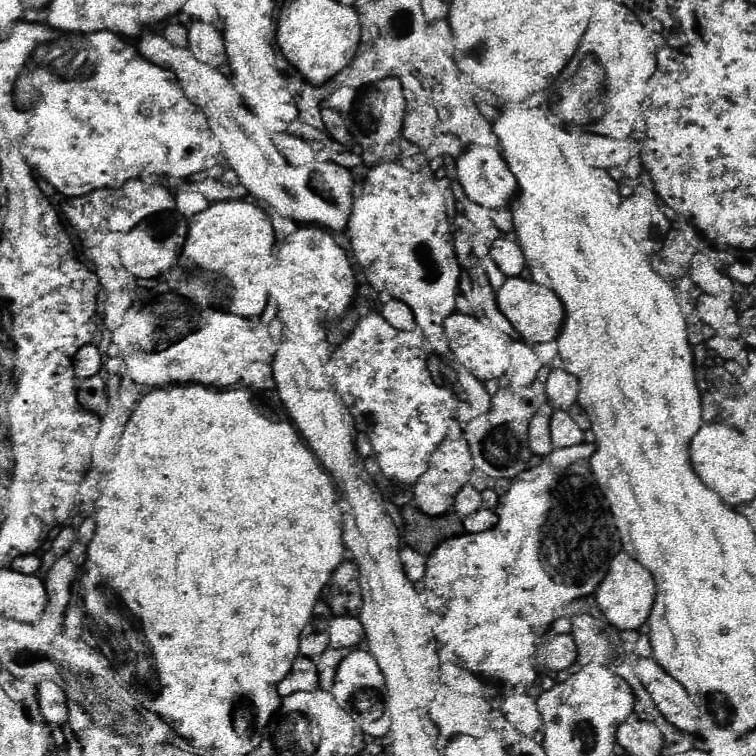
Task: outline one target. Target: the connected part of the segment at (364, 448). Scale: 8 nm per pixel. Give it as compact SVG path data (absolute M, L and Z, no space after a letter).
M356 434L356 448L358 448L358 454L360 454L362 458L368 458L368 456L374 454L372 444L370 444L370 440L368 440L366 434Z

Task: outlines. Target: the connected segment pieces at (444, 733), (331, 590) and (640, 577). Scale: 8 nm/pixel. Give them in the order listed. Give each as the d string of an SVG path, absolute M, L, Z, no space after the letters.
M444 686L438 688L436 698L430 702L428 710L430 718L438 726L440 738L450 738L454 734L482 736L490 726L486 712L476 704L472 696L450 692Z
M342 562L326 592L326 602L330 604L334 614L352 614L358 616L362 608L362 598L360 598L360 586L358 586L358 568L354 562Z
M618 552L616 558L612 560L610 572L606 574L606 578L602 580L602 584L596 592L596 602L602 608L604 616L618 628L636 630L650 616L654 598L656 598L656 582L652 578L652 574L626 552Z

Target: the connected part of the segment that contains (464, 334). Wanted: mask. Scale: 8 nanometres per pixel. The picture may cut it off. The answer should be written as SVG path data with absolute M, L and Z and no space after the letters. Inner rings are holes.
M452 312L446 320L444 320L444 332L450 340L450 350L454 354L454 358L476 378L488 382L492 378L500 378L508 364L510 364L510 356L508 356L508 336L504 336L502 332L494 330L492 326L488 326L484 320L472 316L472 314L462 314L462 312Z

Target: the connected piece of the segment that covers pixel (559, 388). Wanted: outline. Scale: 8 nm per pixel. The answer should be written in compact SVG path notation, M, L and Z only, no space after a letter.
M554 368L546 380L546 400L554 408L566 410L578 394L578 380L564 368Z

